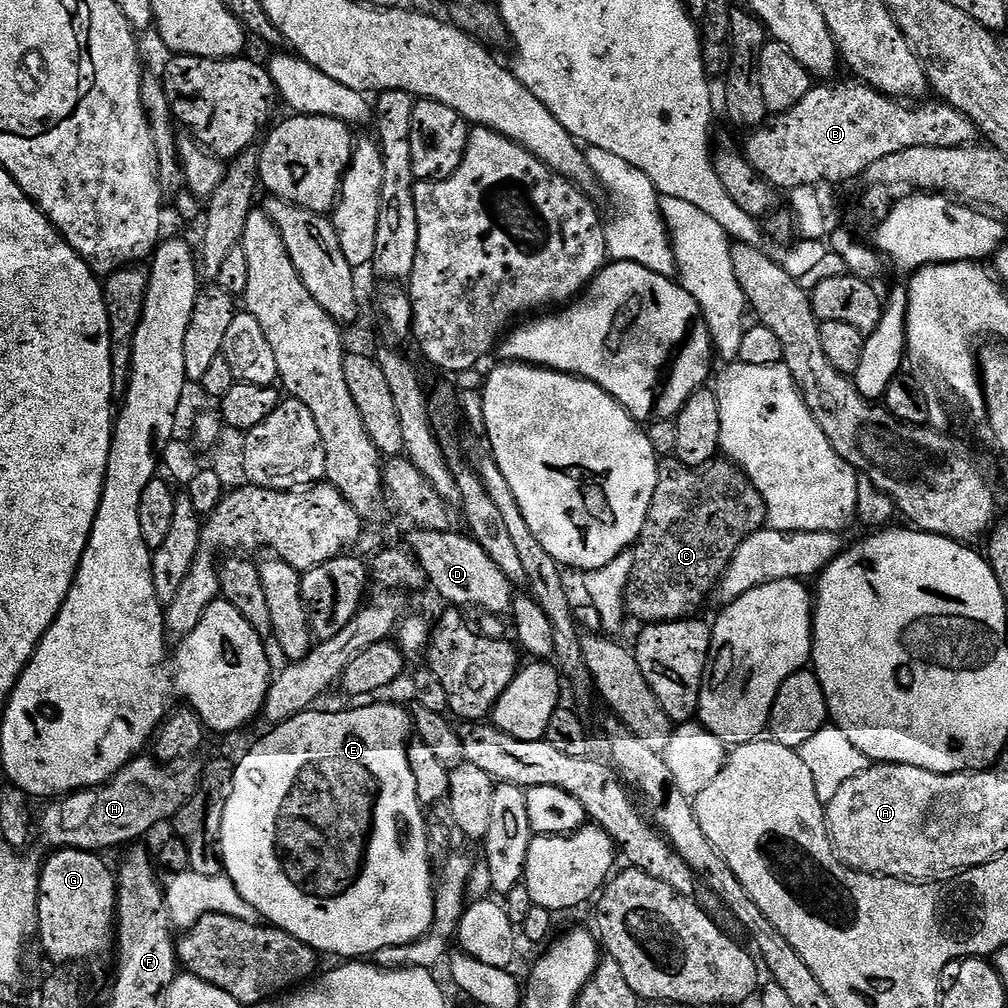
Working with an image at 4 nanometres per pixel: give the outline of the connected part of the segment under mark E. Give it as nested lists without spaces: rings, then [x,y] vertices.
[[[368,704],[365,708],[352,708],[349,712],[316,712],[317,710],[309,710],[300,712],[293,716],[291,720],[285,720],[283,724],[275,725],[271,729],[269,736],[264,736],[244,757],[241,758],[240,764],[234,767],[234,782],[230,790],[230,798],[226,798],[226,814],[222,814],[222,830],[220,831],[220,859],[222,861],[223,871],[234,882],[234,886],[238,890],[238,894],[242,894],[242,898],[246,898],[248,905],[254,909],[257,917],[263,918],[271,927],[280,928],[286,934],[290,934],[294,938],[298,938],[302,942],[306,942],[310,947],[315,948],[317,953],[324,954],[329,952],[332,956],[344,956],[340,958],[372,958],[376,953],[386,950],[387,948],[397,948],[398,946],[406,946],[412,944],[416,940],[421,940],[432,931],[433,923],[436,919],[436,897],[434,895],[434,876],[432,880],[432,860],[428,857],[430,853],[430,845],[428,835],[426,834],[426,826],[424,825],[425,809],[422,807],[418,798],[418,790],[414,786],[414,774],[410,774],[410,762],[408,761],[408,741],[410,733],[413,731],[413,724],[409,717],[409,713],[399,708],[396,704]]]

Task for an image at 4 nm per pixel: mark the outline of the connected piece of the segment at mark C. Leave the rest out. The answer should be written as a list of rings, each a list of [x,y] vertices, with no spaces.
[[[675,458],[659,461],[658,486],[654,486],[654,498],[648,511],[642,534],[634,545],[634,570],[630,570],[630,582],[626,586],[624,607],[627,615],[644,620],[645,625],[663,624],[666,620],[691,617],[715,593],[730,558],[750,538],[750,534],[765,527],[768,507],[762,494],[750,482],[750,478],[727,458],[717,458],[700,468],[691,468]]]

